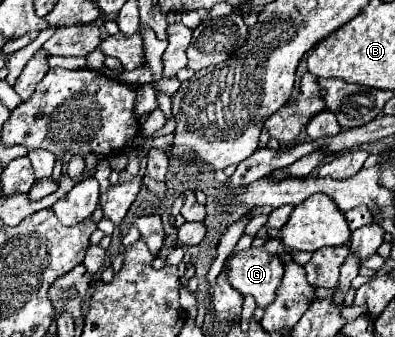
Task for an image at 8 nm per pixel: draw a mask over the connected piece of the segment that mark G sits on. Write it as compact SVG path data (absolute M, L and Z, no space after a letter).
M251 247L231 255L225 267L229 269L229 283L243 295L251 295L257 301L257 307L267 309L275 301L275 291L285 273L281 257L271 255L261 247Z

